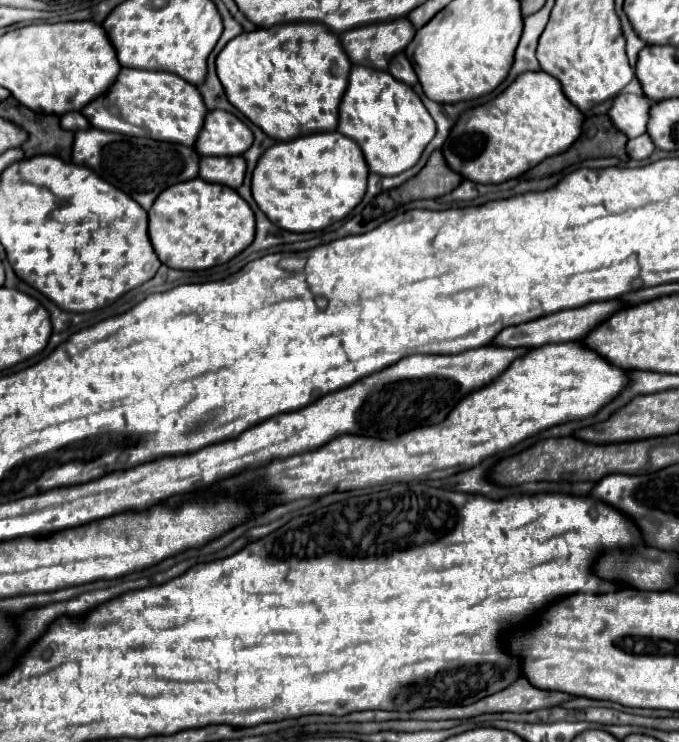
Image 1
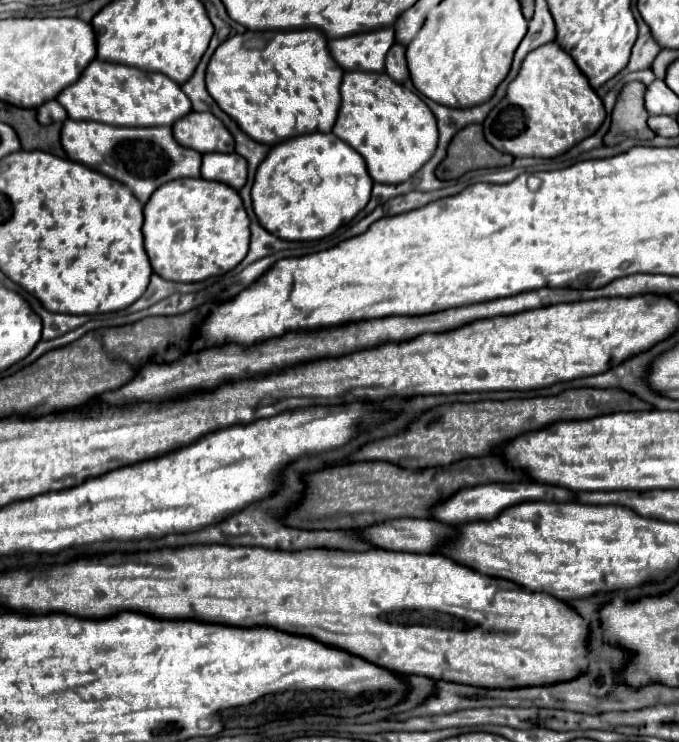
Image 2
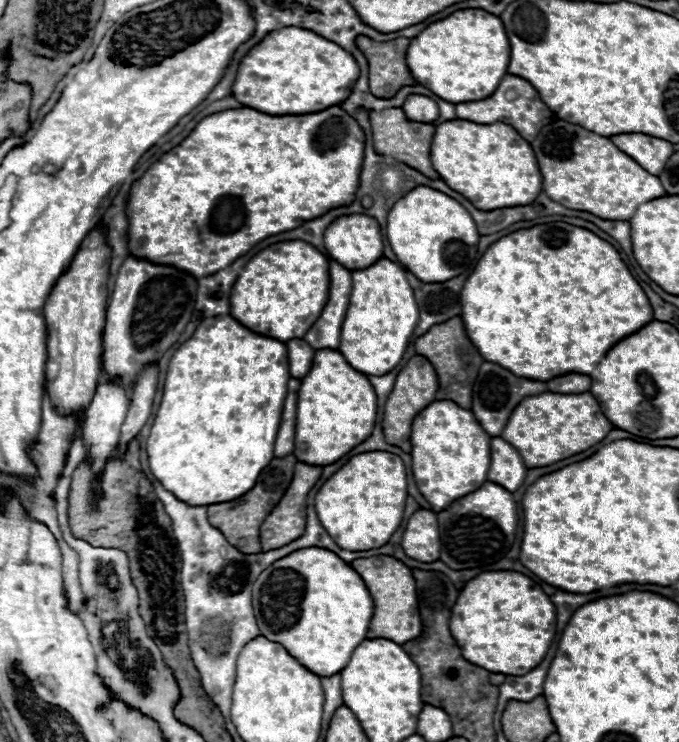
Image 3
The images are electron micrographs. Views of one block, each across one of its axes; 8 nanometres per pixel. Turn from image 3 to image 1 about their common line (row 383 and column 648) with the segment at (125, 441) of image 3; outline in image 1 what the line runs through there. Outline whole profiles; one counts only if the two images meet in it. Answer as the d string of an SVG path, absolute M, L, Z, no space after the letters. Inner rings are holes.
M642 134L642 136L638 136L638 138L632 138L632 140L628 140L628 144L626 144L626 152L628 152L628 156L634 158L634 160L644 160L644 158L648 158L648 156L652 154L652 150L654 150L654 144L652 144L652 140L650 140L648 134Z

